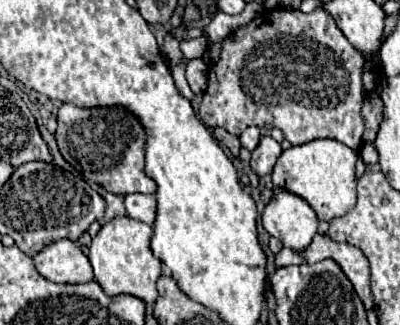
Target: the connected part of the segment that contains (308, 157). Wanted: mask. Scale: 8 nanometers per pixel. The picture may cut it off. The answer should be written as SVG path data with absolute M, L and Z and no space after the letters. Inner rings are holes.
M318 139L304 145L290 147L282 151L278 163L272 171L274 187L284 187L308 201L308 205L318 213L318 221L330 221L334 217L346 215L356 203L356 157L358 153L340 141Z

